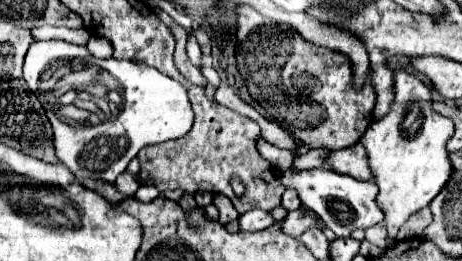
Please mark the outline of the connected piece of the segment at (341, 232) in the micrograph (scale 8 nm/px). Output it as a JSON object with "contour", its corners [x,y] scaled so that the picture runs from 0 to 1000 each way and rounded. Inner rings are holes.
{"contour":[[[621,651],[604,674],[604,697],[617,720],[634,720],[647,743],[647,766],[682,805],[695,843],[725,889],[734,912],[755,912],[768,881],[794,881],[829,843],[829,812],[812,782],[816,720],[807,690],[768,690],[760,674],[725,667],[716,651]]]}

